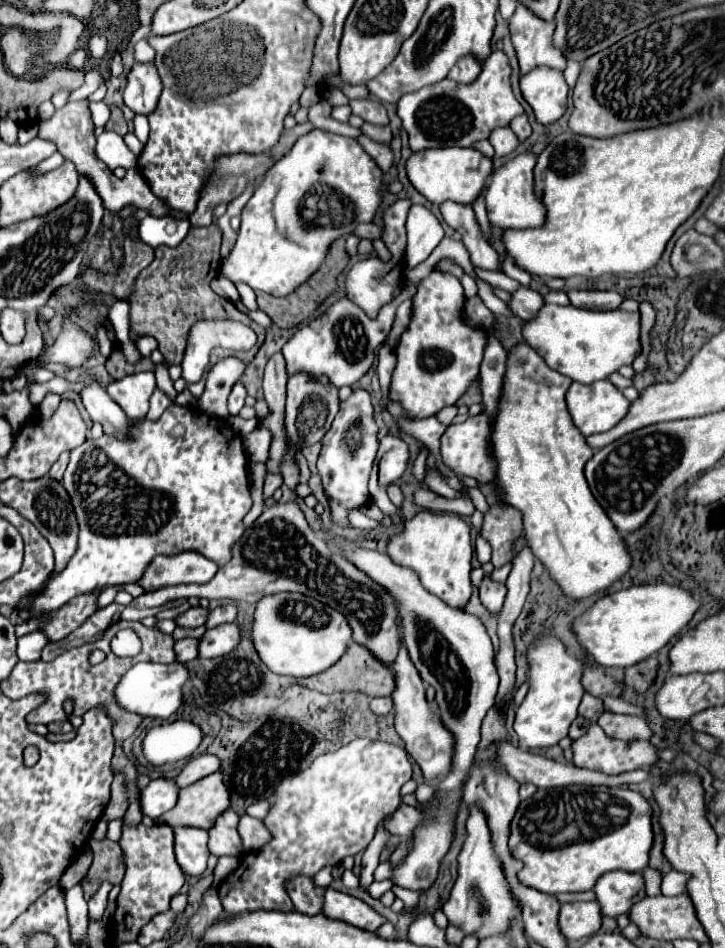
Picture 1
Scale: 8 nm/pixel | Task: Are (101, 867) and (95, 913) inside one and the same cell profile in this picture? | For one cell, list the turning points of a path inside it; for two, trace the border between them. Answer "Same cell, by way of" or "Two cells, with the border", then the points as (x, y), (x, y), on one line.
Two cells, with the border (87, 900), (90, 900), (96, 894), (102, 881), (108, 880), (114, 885)

